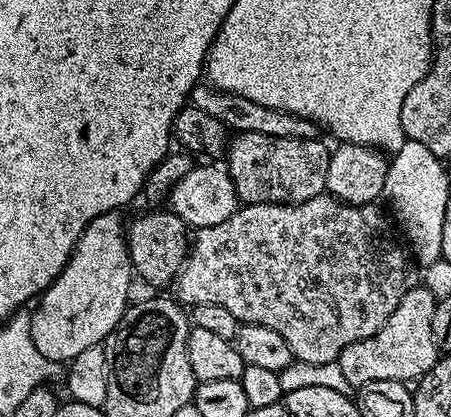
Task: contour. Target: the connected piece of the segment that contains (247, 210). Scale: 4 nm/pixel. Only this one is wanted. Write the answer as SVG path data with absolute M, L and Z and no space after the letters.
M330 194L310 197L310 201L301 203L249 203L242 205L233 215L226 217L219 225L213 227L201 227L191 236L188 255L184 258L184 264L180 266L180 272L174 280L175 298L181 304L191 305L194 303L205 303L206 305L223 305L229 313L241 324L253 323L254 325L266 325L266 329L274 329L290 345L293 360L302 363L335 363L340 358L342 349L346 345L354 345L354 341L362 341L366 337L376 335L378 329L398 309L402 297L411 287L417 286L418 271L410 258L409 252L402 246L401 240L392 236L393 224L389 216L379 211L379 206L371 203L363 203L356 207L353 203L344 203Z

